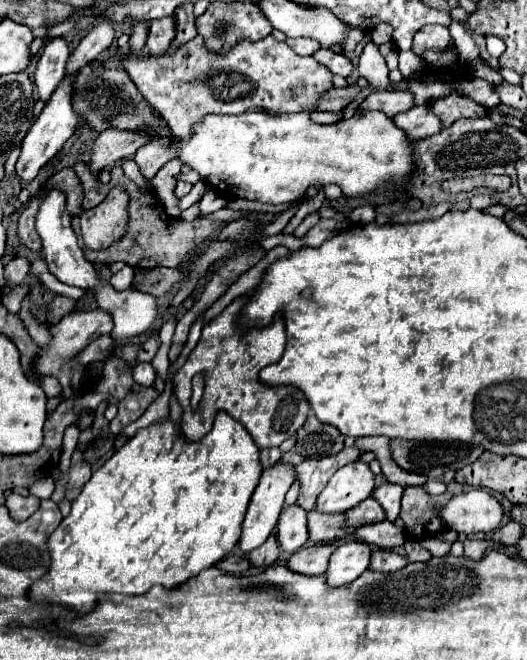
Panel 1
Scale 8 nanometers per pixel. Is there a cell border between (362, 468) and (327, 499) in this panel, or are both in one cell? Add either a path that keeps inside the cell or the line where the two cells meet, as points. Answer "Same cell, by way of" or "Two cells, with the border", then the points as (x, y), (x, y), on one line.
Same cell, by way of (349, 487)

